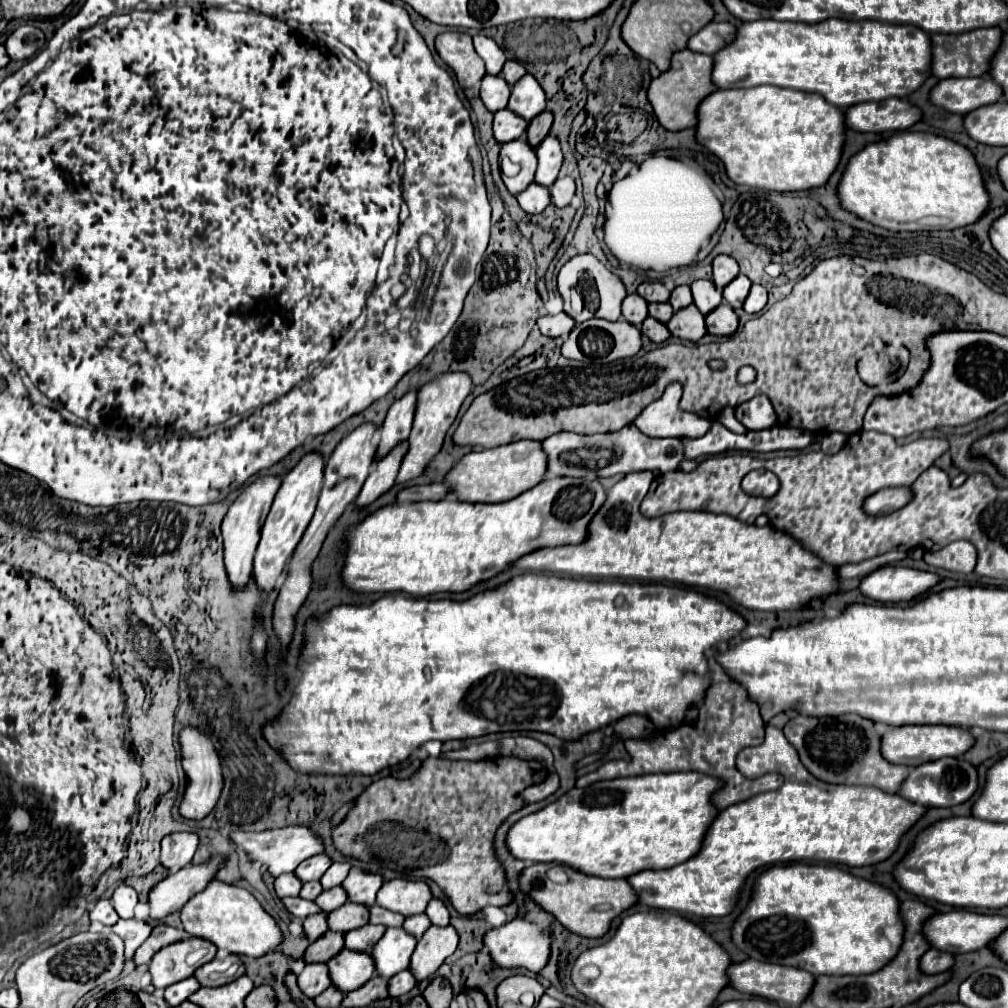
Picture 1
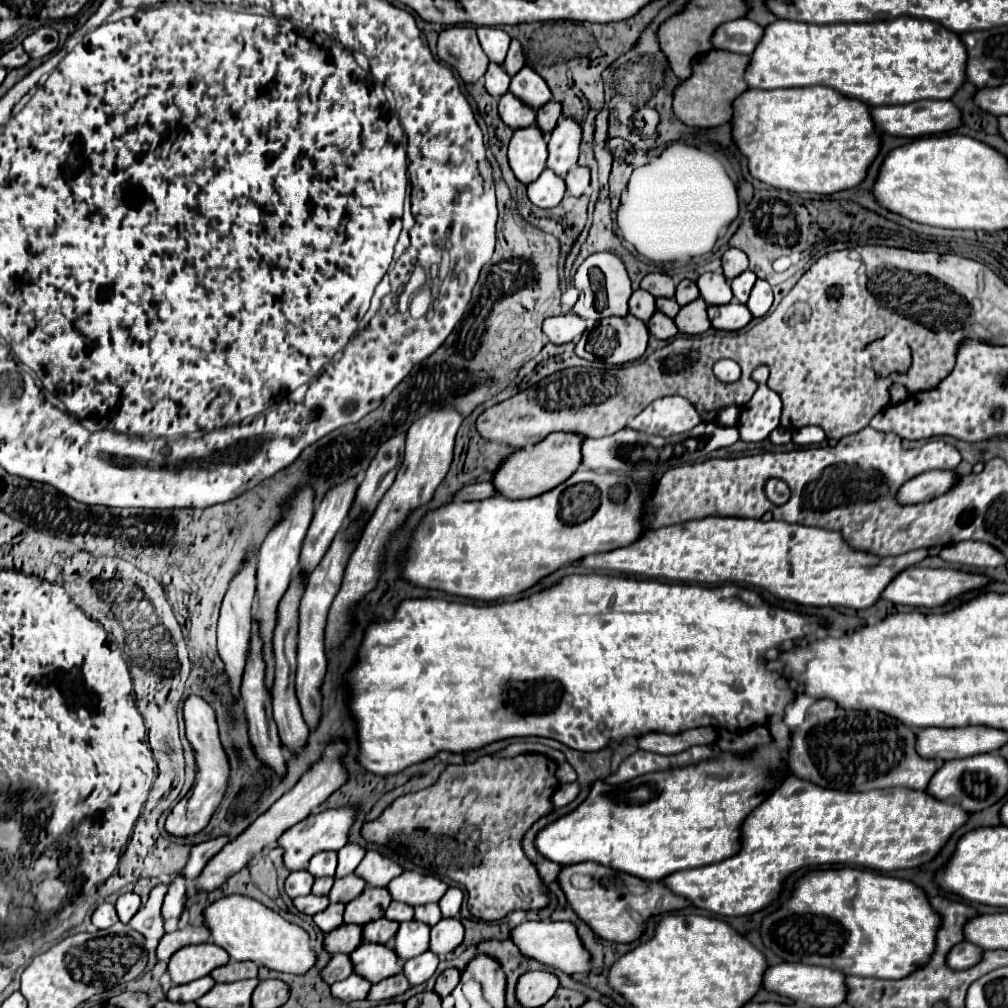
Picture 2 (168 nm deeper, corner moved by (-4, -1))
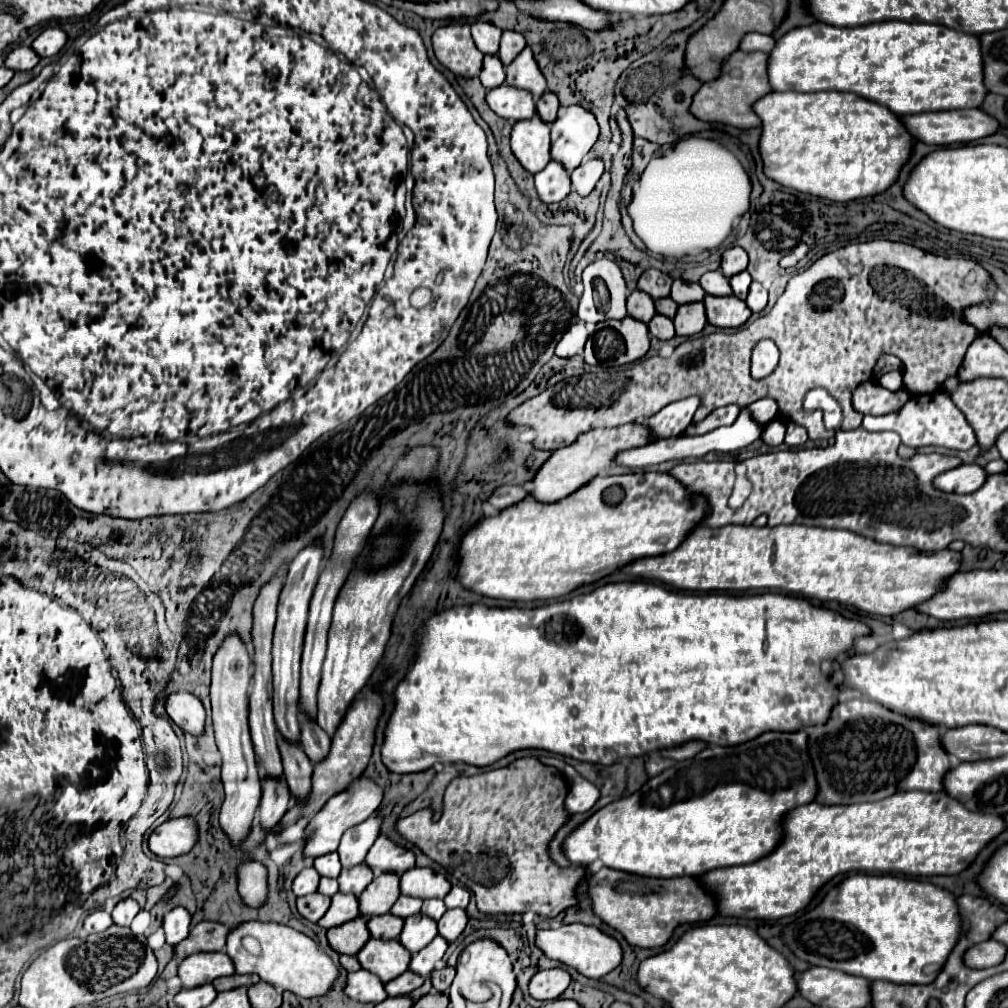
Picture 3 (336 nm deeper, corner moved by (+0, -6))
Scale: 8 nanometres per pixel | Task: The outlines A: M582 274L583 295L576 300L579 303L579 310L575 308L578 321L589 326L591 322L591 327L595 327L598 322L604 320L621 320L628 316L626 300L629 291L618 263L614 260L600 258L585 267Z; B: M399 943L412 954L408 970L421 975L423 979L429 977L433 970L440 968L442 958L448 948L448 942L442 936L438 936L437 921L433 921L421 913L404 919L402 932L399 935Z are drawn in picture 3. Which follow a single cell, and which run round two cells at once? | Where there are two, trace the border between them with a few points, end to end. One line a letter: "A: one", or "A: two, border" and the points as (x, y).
A: one
B: two, border (437, 934), (427, 945), (412, 955)

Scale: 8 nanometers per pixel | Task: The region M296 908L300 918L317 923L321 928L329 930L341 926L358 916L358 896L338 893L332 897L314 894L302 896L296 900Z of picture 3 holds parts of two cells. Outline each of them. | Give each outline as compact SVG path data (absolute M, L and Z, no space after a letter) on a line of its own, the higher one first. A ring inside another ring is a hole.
M315 891L314 894L302 896L296 900L296 908L300 918L303 917L309 922L316 923L327 913L331 905L331 897L321 895Z
M338 893L331 897L327 913L316 923L325 930L341 926L358 916L358 896Z

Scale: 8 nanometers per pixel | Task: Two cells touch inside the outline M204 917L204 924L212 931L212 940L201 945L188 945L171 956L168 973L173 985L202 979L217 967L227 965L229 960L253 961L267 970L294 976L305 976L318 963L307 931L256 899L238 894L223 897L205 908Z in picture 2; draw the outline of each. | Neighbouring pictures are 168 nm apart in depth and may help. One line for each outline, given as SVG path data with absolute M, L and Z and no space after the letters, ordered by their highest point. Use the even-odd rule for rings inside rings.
M238 894L223 897L205 908L204 917L212 931L211 942L225 949L230 960L253 961L267 970L294 976L305 976L318 963L307 931L256 899Z
M211 941L201 945L188 945L171 956L168 973L173 985L183 985L210 975L217 967L227 965L229 960L227 951Z

